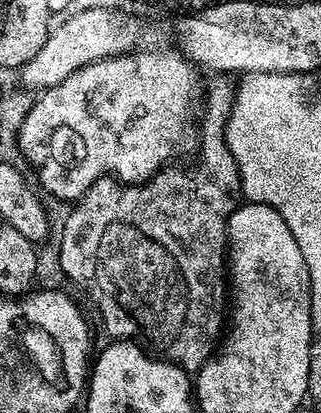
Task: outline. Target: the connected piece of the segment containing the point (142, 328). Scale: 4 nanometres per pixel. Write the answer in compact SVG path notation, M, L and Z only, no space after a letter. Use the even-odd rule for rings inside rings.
M217 74L214 80L207 84L207 91L203 96L203 111L199 116L199 155L194 168L185 166L166 166L156 172L152 178L143 184L123 184L112 176L102 176L96 180L72 205L69 217L65 220L65 229L61 232L61 272L73 284L78 284L89 295L95 311L101 315L101 324L110 332L114 341L127 340L140 342L152 355L170 360L190 374L195 374L214 355L215 345L223 332L223 325L227 320L227 241L229 238L229 215L239 207L242 199L241 179L235 158L225 141L225 127L233 109L235 84L228 75Z

